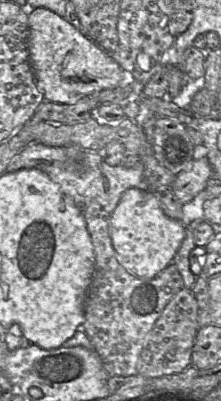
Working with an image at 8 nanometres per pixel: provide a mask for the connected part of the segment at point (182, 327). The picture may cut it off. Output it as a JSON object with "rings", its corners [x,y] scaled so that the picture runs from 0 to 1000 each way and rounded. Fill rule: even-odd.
{"rings":[[[824,718],[765,751],[652,848],[624,903],[624,930],[710,943],[819,930],[869,913],[869,870],[900,823],[900,768],[864,721]]]}

